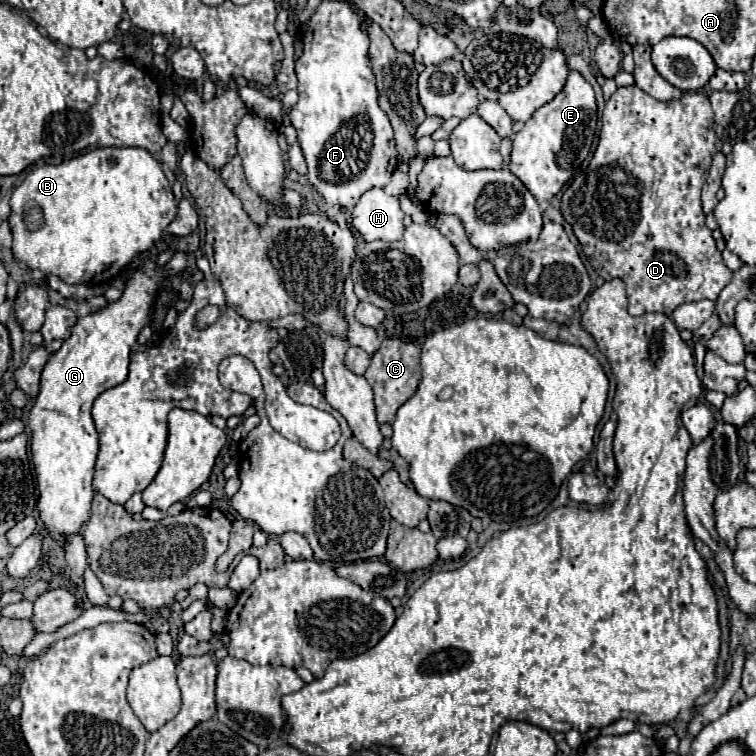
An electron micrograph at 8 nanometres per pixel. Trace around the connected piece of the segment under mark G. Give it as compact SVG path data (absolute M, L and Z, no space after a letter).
M144 260L126 282L122 298L80 318L70 338L64 340L62 348L50 356L42 370L40 392L28 418L32 430L30 452L40 492L38 514L48 534L60 546L66 546L66 538L78 534L92 514L92 476L98 454L98 432L90 414L92 404L104 390L126 380L130 352L140 330L148 324L154 292L164 286L162 276L164 268Z

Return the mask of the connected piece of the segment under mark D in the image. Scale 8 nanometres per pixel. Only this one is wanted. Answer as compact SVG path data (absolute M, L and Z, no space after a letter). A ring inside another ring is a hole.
M628 86L628 88L618 88L612 98L606 102L606 108L602 112L602 130L600 130L600 142L598 148L594 152L594 158L588 166L588 174L586 174L586 186L584 190L574 190L572 186L572 194L570 194L570 186L564 190L562 196L562 216L564 220L572 226L578 242L582 244L582 250L588 258L588 262L592 264L592 268L604 278L604 280L612 280L612 278L622 278L626 282L626 290L628 290L628 312L632 316L640 316L644 312L662 312L666 316L670 316L680 304L686 302L698 302L698 300L716 300L722 292L722 288L732 280L732 270L726 268L726 264L722 262L722 256L716 248L716 242L712 238L712 232L706 228L704 224L704 212L702 212L702 202L700 202L700 192L702 186L708 178L708 170L712 164L714 154L718 154L722 148L722 142L718 140L718 136L714 134L714 112L710 108L710 100L704 92L684 92L680 100L670 100L670 102L660 102L654 100L652 96L648 96L646 92L642 92L638 86ZM646 170L652 170L652 178L646 180L644 174L648 174Z

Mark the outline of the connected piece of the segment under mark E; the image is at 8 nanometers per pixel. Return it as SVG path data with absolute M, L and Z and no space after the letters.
M570 70L566 84L556 98L536 110L524 128L514 134L510 172L522 180L538 202L550 200L562 190L562 186L574 176L578 166L590 154L596 124L598 114L594 90L580 72Z

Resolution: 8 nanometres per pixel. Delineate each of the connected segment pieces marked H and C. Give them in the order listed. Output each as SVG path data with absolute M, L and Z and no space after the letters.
M382 188L368 190L352 210L352 226L366 240L400 240L404 234L404 212L394 196L388 196Z
M387 337L382 341L380 350L372 356L372 364L366 370L366 380L374 390L374 404L378 422L394 422L396 410L416 392L421 379L420 369L421 347L412 341L397 337Z

